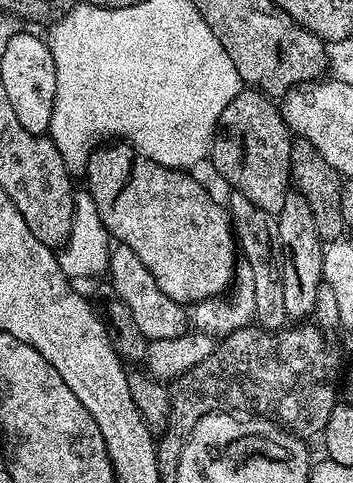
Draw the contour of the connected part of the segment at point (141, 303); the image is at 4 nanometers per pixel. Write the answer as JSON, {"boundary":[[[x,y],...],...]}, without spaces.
{"boundary":[[[117,244],[109,255],[107,278],[113,283],[112,295],[127,304],[131,315],[135,318],[135,324],[145,335],[147,341],[162,340],[163,338],[179,338],[183,333],[190,331],[190,313],[186,305],[175,302],[175,298],[169,298],[159,290],[159,282],[139,262],[139,254],[131,250],[131,246]]]}

